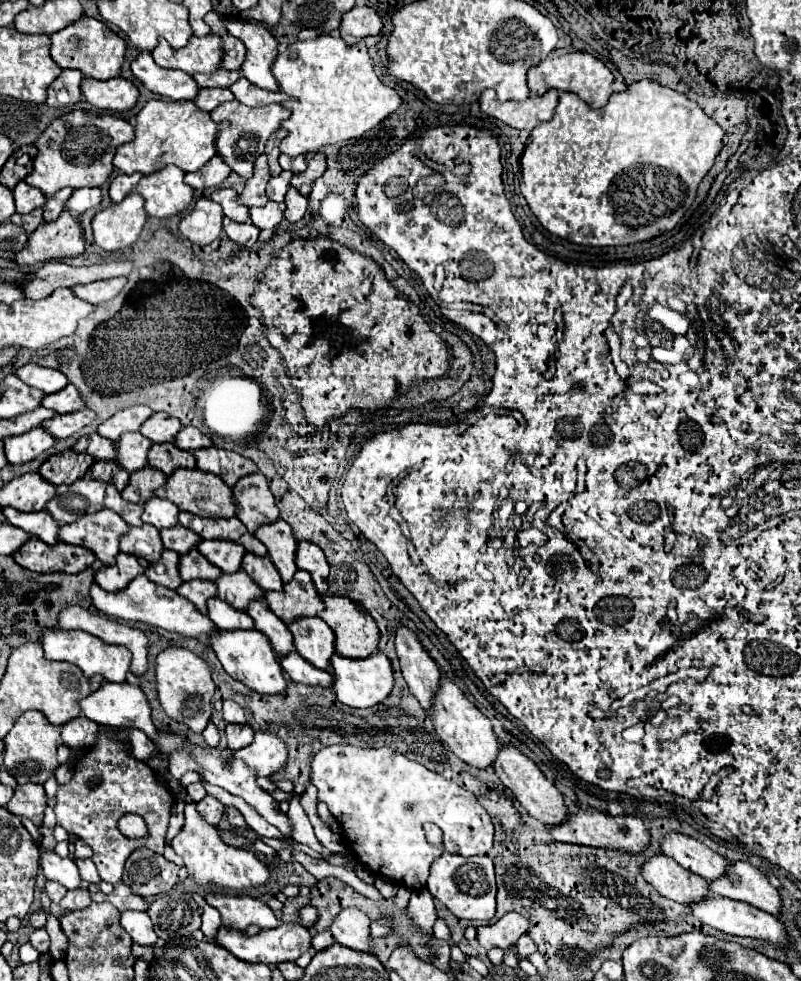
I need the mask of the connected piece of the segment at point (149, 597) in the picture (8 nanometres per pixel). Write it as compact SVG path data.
M144 574L136 576L120 592L104 592L98 584L94 584L92 586L92 602L106 616L116 616L116 618L126 620L126 622L130 622L130 620L132 622L144 622L144 624L150 624L150 626L156 626L156 628L164 628L168 632L182 634L186 638L210 640L212 634L218 632L216 624L208 616L200 614L196 610L196 606L192 606L192 602L188 602L186 598L180 598L176 594L176 590L170 590L170 588L164 588L164 586L158 586L158 584L150 582Z

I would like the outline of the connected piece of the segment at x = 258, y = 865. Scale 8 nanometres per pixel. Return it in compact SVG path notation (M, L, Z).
M195 802L186 804L184 814L186 814L186 824L180 830L180 834L172 840L172 848L184 860L188 878L192 878L198 892L222 890L222 892L240 894L244 890L264 888L270 882L270 864L266 860L260 860L254 852L224 844L216 828L200 818L200 814L196 812Z

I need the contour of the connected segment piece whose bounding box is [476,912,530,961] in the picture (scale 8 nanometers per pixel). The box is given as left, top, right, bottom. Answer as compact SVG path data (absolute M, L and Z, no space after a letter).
M508 912L504 914L498 922L494 924L486 924L486 926L478 926L478 942L480 946L488 948L513 948L513 951L521 961L523 958L517 953L515 945L516 940L528 930L528 920L522 914L516 912Z

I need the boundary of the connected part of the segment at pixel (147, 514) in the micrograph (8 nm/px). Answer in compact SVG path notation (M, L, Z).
M152 496L146 504L144 504L144 514L142 514L142 520L146 524L152 524L156 526L158 530L162 528L172 528L172 526L178 526L178 514L180 514L180 508L168 500L162 500L158 496Z

